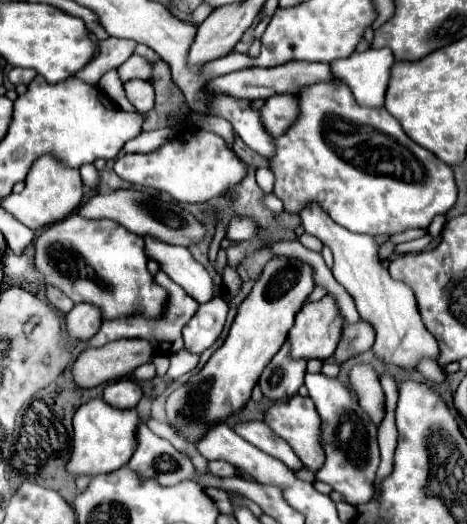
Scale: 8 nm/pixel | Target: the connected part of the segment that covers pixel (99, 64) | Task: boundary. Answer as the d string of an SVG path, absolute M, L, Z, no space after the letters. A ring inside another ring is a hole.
M107 38L107 40L99 40L99 56L93 58L81 72L77 72L77 78L81 78L87 84L97 84L99 78L117 68L119 64L123 64L135 50L135 42L133 40L121 40L121 38Z

